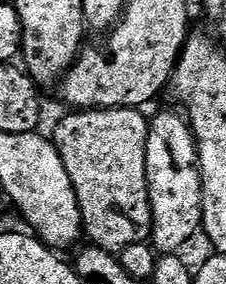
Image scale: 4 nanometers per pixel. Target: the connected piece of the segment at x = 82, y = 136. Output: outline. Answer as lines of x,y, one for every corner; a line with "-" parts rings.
97,108
95,110
80,110
79,112
68,112
64,119
56,126
54,141
58,152
62,156
62,164
66,164
66,172
70,172
70,184
74,184
74,192
78,200
80,215
84,221
83,233
91,245
96,246
99,250
104,250
108,254
120,255
130,244
139,242
148,242
152,237
152,214
150,196
148,195
147,178
146,178
146,144
149,127
149,119
143,118
141,111
136,108

